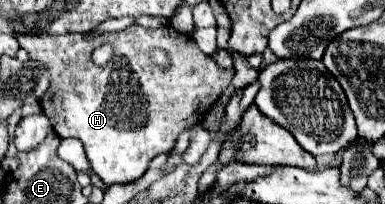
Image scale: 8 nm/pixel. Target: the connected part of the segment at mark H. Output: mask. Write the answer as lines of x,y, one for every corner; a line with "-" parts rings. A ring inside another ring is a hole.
130,26
122,32
104,34
16,34
16,40
20,42
20,48
28,52
30,60
38,60
50,72
50,88
40,98
40,106
54,132
58,136
72,136
82,142
92,170
106,186
138,180
154,156
172,150
178,134
192,128
206,116
210,106
220,98
234,78
234,68
220,68
210,56
198,50
192,38
176,32
172,26
160,26
156,30
-
102,44
112,44
114,56
104,66
98,66
92,62
92,52
-
152,50
164,50
170,56
170,64
166,68
154,64
150,58

